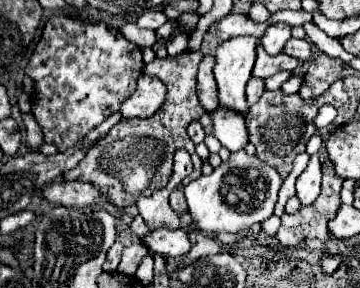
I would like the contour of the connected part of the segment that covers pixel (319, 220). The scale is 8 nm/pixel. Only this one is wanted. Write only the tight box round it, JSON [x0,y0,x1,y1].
[276,161,344,247]

